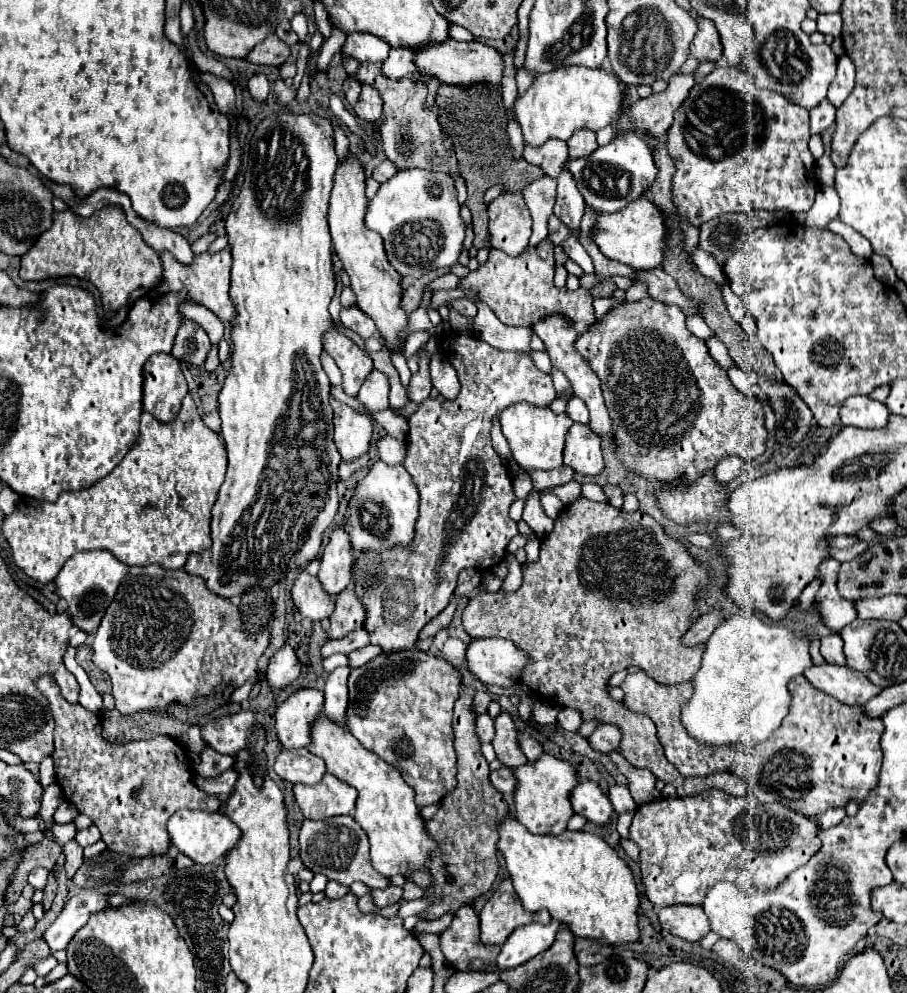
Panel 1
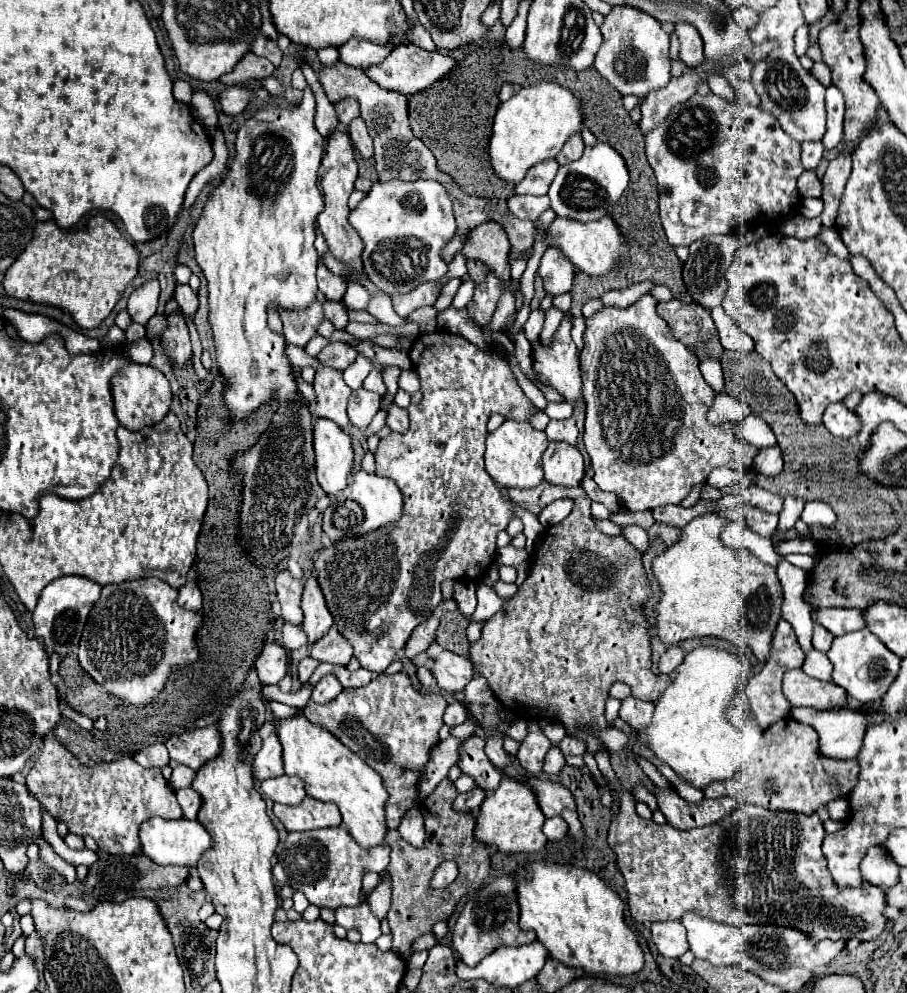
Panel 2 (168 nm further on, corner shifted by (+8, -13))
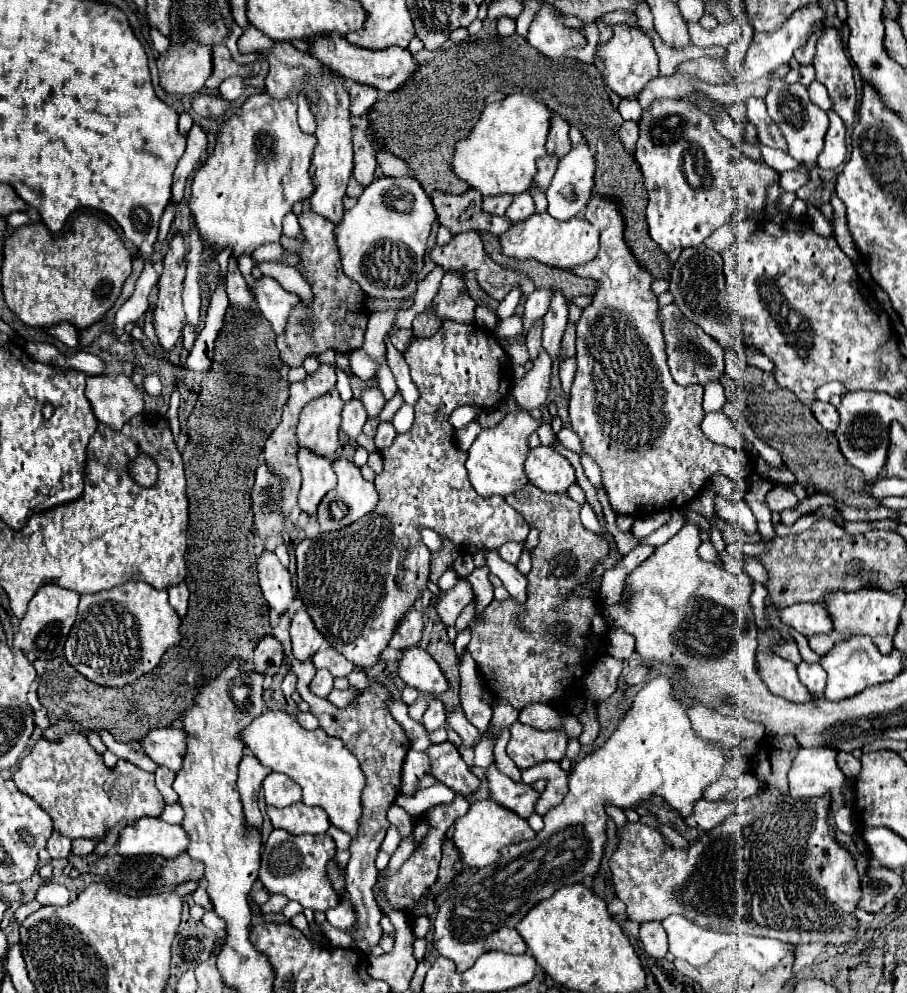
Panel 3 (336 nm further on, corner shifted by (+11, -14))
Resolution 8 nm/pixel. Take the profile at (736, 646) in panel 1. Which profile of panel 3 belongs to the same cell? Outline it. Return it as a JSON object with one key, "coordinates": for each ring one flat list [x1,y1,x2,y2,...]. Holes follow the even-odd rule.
{"coordinates":[[655,677,643,685,643,689,635,695,631,709,619,721,613,735,593,753,585,755,579,763,573,765,569,775,569,793,565,795,563,803,549,809,543,817,545,827,531,839,517,845,507,845,501,851,497,863,491,863,473,875,459,881,441,903,437,917,433,921,433,947,439,955,451,959,457,971,467,971,473,967,479,955,487,951,503,951,503,953,525,953,527,945,517,933,515,925,535,907,541,899,551,897,561,883,575,885,581,883,585,877,595,877,601,865,603,849,607,843,607,819,605,813,607,805,619,807,621,811,635,807,641,801,651,801,651,797,661,797,667,807,671,807,677,815,687,817,693,811,695,801,703,797,703,789,717,781,723,775,723,747,713,747,703,743,691,729,687,719,687,705,681,703,673,695,673,687,667,677]]}

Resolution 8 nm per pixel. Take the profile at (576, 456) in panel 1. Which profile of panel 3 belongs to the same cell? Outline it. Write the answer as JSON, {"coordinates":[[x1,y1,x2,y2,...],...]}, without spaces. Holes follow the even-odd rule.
{"coordinates":[[535,447,525,461,525,473,545,493,563,493,575,483,573,465,551,447]]}

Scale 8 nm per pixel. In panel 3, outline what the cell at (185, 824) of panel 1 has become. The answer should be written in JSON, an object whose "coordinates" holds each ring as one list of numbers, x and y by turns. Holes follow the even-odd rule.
{"coordinates":[[143,817,129,823,117,837,119,855,161,855,173,859,189,845,181,825,171,825,155,817]]}

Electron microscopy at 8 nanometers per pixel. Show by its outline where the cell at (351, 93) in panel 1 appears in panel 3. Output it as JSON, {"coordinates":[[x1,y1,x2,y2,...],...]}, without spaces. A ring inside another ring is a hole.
{"coordinates":[[351,83,349,95,351,95,351,113,353,115,363,115,365,111,369,111,371,103,377,101,379,91,375,87,367,87,367,85,361,85,361,83]]}

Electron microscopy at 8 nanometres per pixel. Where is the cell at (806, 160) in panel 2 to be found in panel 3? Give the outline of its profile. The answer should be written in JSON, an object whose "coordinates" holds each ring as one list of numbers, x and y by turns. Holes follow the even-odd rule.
{"coordinates":[[801,167,799,171,781,173,781,177,779,177,779,187,781,187,783,191,795,193,795,191,799,191,799,189,807,183,807,179,809,179,809,171,807,171,805,167]]}

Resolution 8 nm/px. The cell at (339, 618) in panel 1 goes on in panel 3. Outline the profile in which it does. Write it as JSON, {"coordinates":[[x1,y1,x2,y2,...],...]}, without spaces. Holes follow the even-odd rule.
{"coordinates":[[323,647,317,651,313,655,313,665,317,669,325,667,333,677,347,677,355,669,355,665,347,663,347,659,343,659,343,655,339,655,333,647]]}

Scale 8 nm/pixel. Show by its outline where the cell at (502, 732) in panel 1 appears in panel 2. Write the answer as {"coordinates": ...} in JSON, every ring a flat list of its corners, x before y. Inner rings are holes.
{"coordinates":[[470,736,462,748,460,748,460,762,458,766,462,768,464,774,472,774,478,786,482,786,488,794,494,792,504,776,500,768,496,768,484,752,484,742,486,738,480,736]]}

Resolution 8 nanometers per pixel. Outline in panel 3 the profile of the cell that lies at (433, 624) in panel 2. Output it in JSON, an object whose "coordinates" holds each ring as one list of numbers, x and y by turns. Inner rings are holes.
{"coordinates":[[411,607,411,611,407,611,407,617,403,617,403,623,399,623,399,627,395,629,395,635,391,637,389,647,393,649,413,647,421,641,421,635,423,635,421,611,417,607]]}

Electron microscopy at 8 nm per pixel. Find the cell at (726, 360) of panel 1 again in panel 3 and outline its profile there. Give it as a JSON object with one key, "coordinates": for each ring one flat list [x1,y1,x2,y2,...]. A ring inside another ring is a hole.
{"coordinates":[[723,411,705,413,701,429,717,445,727,445,735,451,745,451,745,447,747,447,747,443,743,441,743,437,737,433,731,419]]}

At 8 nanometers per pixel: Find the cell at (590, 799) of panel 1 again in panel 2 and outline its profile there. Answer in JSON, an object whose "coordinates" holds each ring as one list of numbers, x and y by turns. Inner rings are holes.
{"coordinates":[[530,778,526,782,534,788,534,792,538,796,538,804,540,804,542,812,546,814,546,818,560,816,566,808,570,808,572,812,578,812,576,798,562,784,556,784,550,780,538,780,538,778]]}

